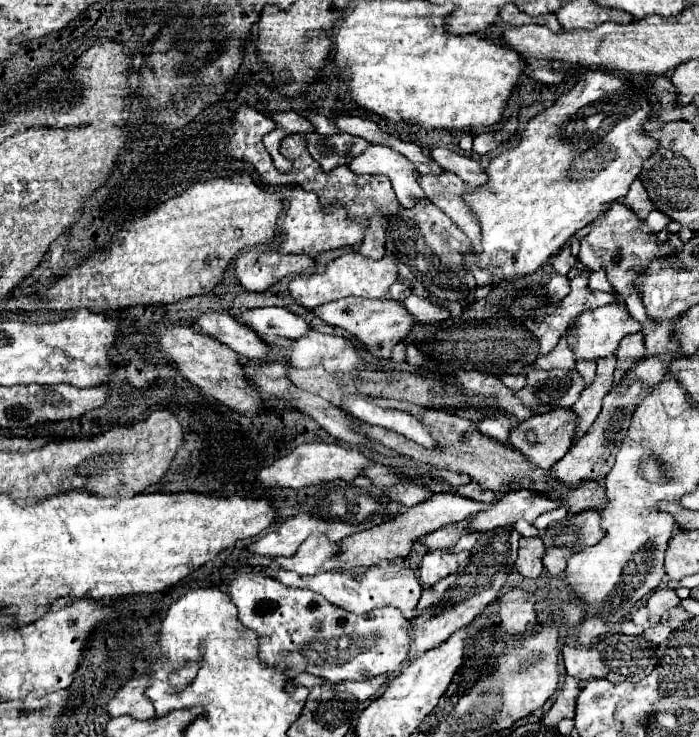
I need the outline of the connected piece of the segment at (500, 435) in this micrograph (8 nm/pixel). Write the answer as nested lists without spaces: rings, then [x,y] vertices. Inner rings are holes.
[[[506,415],[486,417],[486,419],[478,421],[476,427],[482,431],[482,435],[486,435],[486,437],[490,437],[490,439],[494,439],[494,441],[500,441],[502,445],[510,447],[508,435],[510,435],[510,429],[512,429],[512,421],[510,421]]]

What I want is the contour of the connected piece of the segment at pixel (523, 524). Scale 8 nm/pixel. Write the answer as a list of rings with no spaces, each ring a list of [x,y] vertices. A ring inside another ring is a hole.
[[[525,520],[517,521],[514,525],[516,531],[518,531],[523,537],[536,537],[540,536],[540,531],[535,528],[531,523]]]

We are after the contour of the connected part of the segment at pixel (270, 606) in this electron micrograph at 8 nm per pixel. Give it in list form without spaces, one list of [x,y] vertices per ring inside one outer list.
[[[254,573],[238,575],[230,583],[228,595],[240,611],[240,621],[258,633],[260,659],[266,665],[286,661],[288,671],[308,671],[338,685],[342,681],[364,681],[384,673],[398,673],[408,661],[414,625],[394,607],[354,615],[328,603],[314,591],[284,587],[276,579]]]

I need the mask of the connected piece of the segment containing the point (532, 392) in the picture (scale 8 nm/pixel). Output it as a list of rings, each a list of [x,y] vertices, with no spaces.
[[[534,369],[528,373],[526,381],[528,385],[514,395],[534,413],[570,409],[586,387],[576,369]]]

